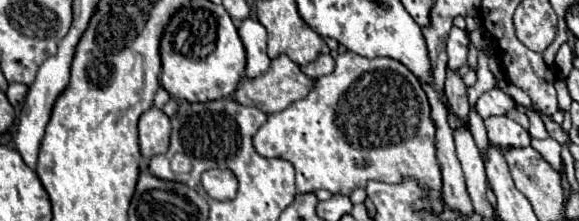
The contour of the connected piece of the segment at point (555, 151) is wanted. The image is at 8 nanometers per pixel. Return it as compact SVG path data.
M531 138L531 146L553 166L553 170L557 170L559 174L563 174L561 144L557 140L537 140L537 138Z

